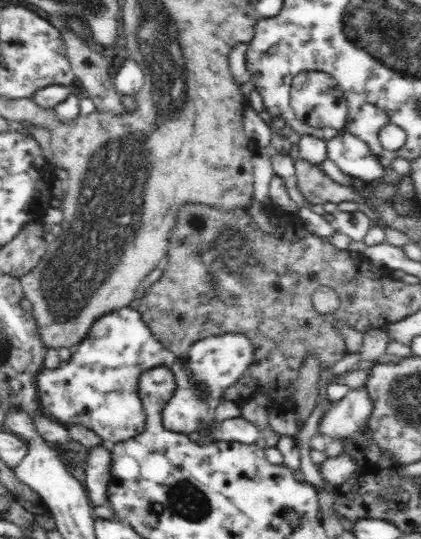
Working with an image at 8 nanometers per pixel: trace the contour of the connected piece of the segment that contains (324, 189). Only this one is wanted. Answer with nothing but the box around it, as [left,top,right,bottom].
[294,159,363,204]

